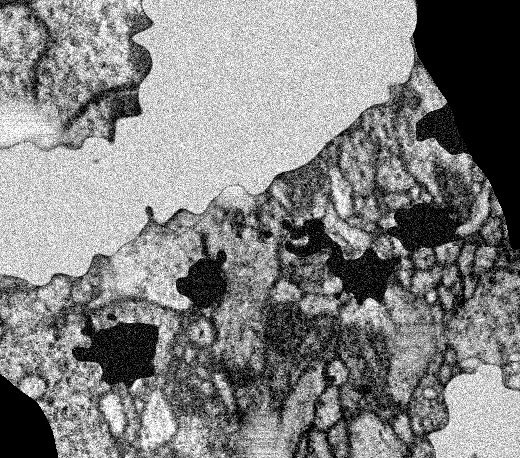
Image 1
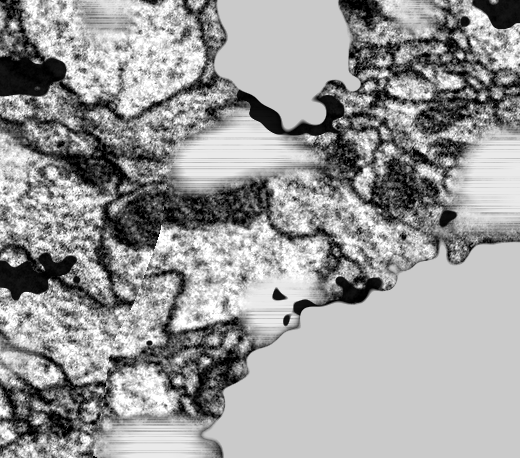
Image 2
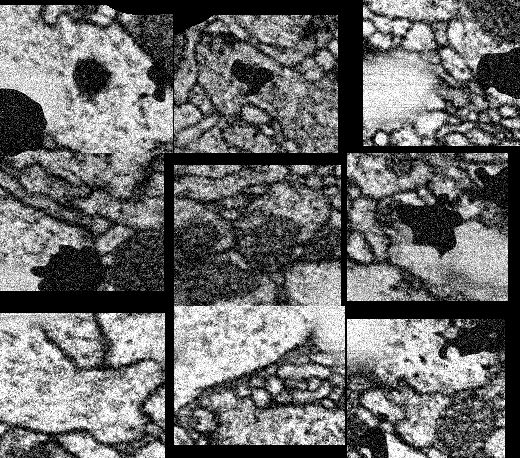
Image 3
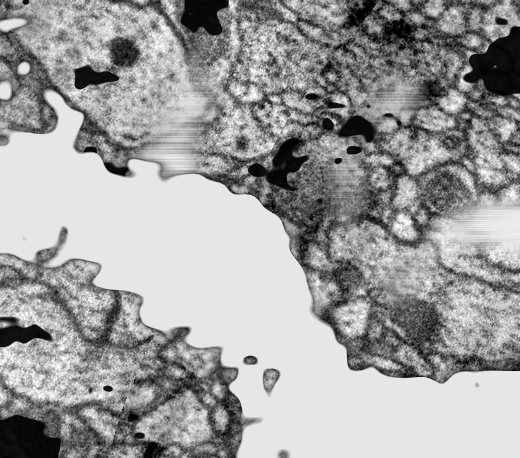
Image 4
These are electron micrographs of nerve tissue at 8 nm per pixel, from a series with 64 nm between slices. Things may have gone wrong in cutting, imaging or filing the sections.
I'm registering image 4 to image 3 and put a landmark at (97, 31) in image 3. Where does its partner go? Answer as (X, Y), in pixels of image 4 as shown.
(134, 8)

